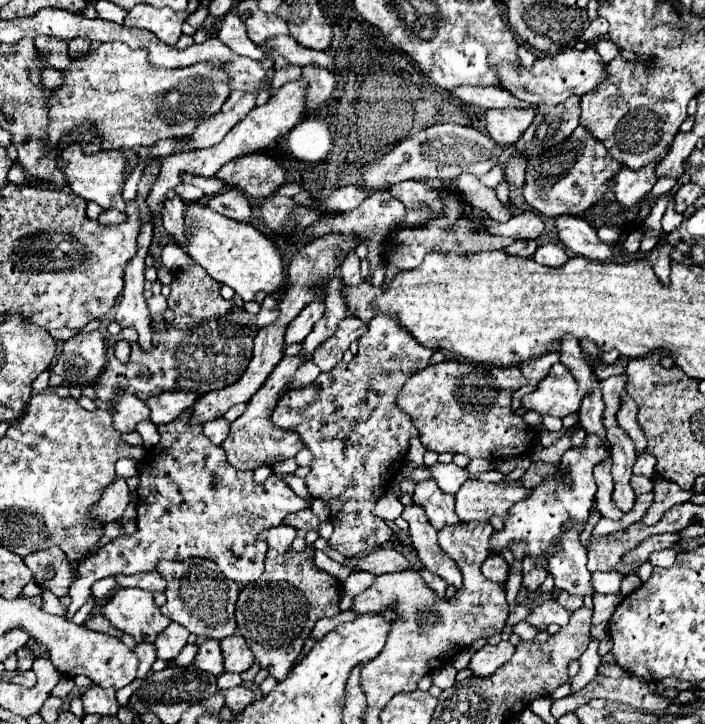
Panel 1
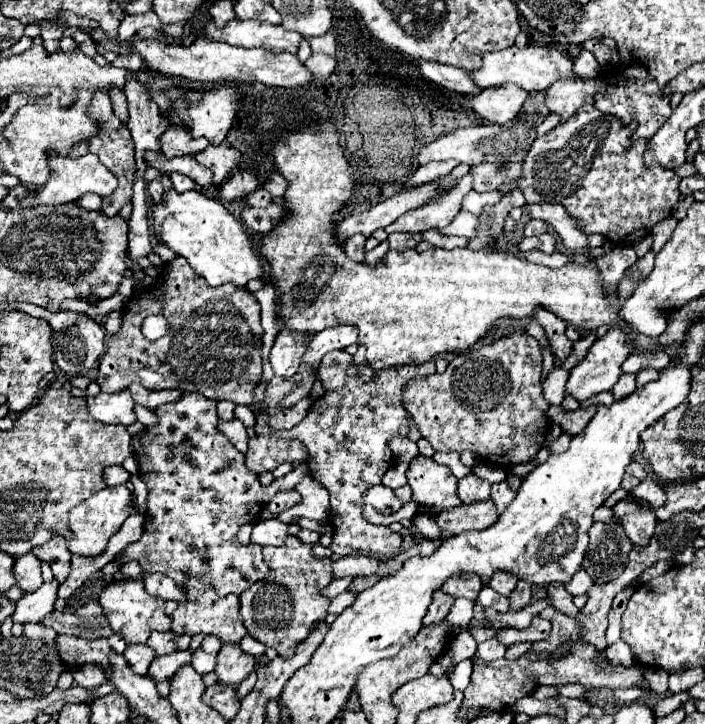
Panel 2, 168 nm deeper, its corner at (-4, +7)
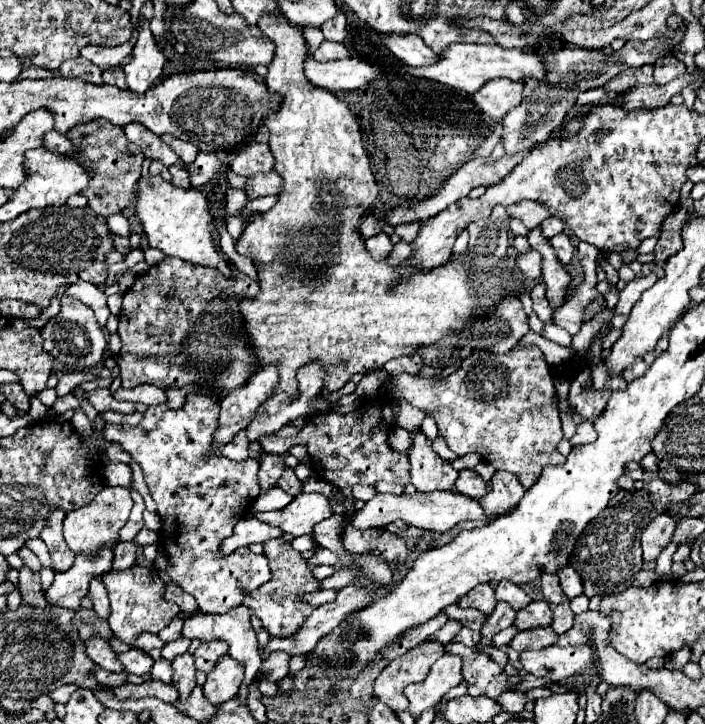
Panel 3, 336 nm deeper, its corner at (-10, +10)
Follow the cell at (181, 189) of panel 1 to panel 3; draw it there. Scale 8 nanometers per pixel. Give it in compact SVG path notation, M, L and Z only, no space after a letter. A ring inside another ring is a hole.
M174 164L172 168L168 168L170 174L172 174L172 184L178 186L178 188L190 188L190 182L188 182L188 172L184 168L180 168L178 164Z

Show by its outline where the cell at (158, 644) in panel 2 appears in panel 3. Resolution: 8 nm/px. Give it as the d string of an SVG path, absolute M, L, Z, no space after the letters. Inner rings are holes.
M140 634L140 636L136 638L136 642L132 644L132 648L146 652L152 660L160 660L160 658L162 658L162 656L160 656L162 646L164 646L164 642L160 642L160 638L154 636L154 634Z

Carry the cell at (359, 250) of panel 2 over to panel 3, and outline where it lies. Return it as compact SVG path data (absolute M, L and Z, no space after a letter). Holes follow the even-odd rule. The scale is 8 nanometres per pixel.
M368 216L368 218L362 222L362 226L360 226L362 238L370 238L370 236L376 236L376 234L380 234L380 232L382 232L382 222L380 222L378 218L374 218L374 216Z

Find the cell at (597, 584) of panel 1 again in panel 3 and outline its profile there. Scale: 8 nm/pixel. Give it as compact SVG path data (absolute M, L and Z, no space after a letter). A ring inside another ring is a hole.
M562 566L556 574L558 574L560 586L562 586L562 590L564 590L564 594L568 598L574 598L574 596L580 596L582 594L580 576L576 574L576 570L572 570L572 566Z

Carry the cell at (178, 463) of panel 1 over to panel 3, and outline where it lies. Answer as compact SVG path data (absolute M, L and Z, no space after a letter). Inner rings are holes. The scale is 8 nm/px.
M190 394L186 398L186 404L182 410L168 410L164 404L150 406L144 412L144 418L140 424L104 424L102 434L108 438L108 442L118 442L136 464L140 464L144 472L144 482L150 490L150 496L158 504L158 514L162 518L162 532L160 532L160 546L162 552L170 558L170 570L168 576L172 582L176 582L184 592L192 594L198 600L200 610L204 612L228 612L242 604L244 596L248 596L258 586L266 584L270 578L268 560L264 554L254 554L248 548L240 548L230 556L222 556L218 546L228 534L232 534L232 528L236 522L248 514L250 504L260 492L258 484L258 462L248 458L244 462L234 462L222 452L206 454L206 450L212 444L212 434L216 430L220 406L212 396L200 396Z

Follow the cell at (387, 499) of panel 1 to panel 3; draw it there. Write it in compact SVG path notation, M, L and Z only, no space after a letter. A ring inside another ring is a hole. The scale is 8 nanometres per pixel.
M354 484L352 486L352 496L354 500L362 500L362 502L368 502L370 498L374 498L376 490L372 486L364 486L364 484Z

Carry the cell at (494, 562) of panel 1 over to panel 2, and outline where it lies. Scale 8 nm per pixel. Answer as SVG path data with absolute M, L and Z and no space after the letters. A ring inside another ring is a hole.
M498 571L498 573L494 573L494 577L490 579L490 587L492 587L494 591L506 595L506 597L514 591L516 583L518 583L518 577L512 575L512 573L506 573L506 571Z

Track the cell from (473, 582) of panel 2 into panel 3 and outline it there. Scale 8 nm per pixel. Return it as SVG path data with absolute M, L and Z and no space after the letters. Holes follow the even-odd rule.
M490 584L476 586L476 590L470 590L458 604L460 604L462 608L476 608L476 610L480 610L482 614L490 616L490 614L494 612L494 606L496 606L494 590L490 588Z

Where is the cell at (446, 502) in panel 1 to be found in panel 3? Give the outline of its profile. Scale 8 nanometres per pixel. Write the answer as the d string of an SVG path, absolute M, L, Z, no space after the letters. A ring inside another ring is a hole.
M422 430L410 432L412 444L406 452L410 460L412 484L418 492L434 492L434 490L450 490L456 492L458 472L450 462L442 460L434 450L432 442L424 436Z

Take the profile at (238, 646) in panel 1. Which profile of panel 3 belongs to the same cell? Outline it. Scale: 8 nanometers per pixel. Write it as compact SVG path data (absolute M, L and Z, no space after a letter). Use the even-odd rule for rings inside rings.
M230 656L220 658L216 668L208 674L206 684L202 686L204 698L214 706L218 706L226 700L232 700L234 694L238 694L238 690L240 690L242 678L244 678L244 666L242 664L238 664Z

